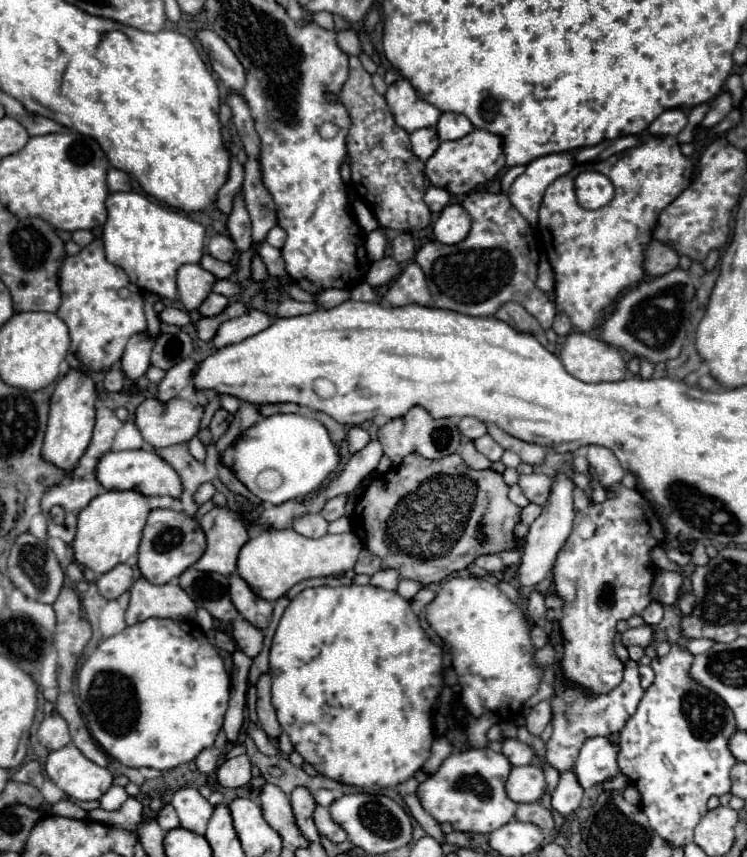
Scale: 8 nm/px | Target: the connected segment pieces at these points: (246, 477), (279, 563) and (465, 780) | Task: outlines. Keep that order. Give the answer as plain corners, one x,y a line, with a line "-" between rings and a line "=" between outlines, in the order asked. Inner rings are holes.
277,413
261,417
255,425
237,435
233,445
229,445
221,453
221,463
231,469
235,477
261,501
281,505
285,501
305,497
313,489
321,487
329,473
337,469
339,453
337,447
331,443
327,429
317,419
309,419
299,413
-
265,469
275,469
283,479
281,485
273,491
263,491
257,485
257,475
=
291,527
281,531
267,529
243,545
237,557
237,573
261,599
277,601
295,583
303,579
329,577
353,569
361,549
363,549
361,541
351,531
341,535
325,535
321,539
309,539
293,531
=
485,749
453,751
441,767
431,773
417,787
423,809
439,823
451,823
455,831
467,833
491,833
501,825
513,821
517,803
509,801
505,793
505,777
509,777
511,765
503,753

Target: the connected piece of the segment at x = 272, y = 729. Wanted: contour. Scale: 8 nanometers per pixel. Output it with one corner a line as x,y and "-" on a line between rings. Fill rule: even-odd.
261,675
257,681
257,717
261,727
271,739
277,739
281,735
281,725
275,717
275,709
271,703
271,677

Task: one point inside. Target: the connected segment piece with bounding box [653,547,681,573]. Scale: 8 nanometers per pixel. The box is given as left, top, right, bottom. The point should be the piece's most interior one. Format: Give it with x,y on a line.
660,559

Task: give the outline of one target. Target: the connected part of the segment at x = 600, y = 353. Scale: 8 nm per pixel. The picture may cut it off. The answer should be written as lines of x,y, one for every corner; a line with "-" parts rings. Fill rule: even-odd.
569,333
559,359
563,367
583,383
621,381
627,373
621,351
585,333

